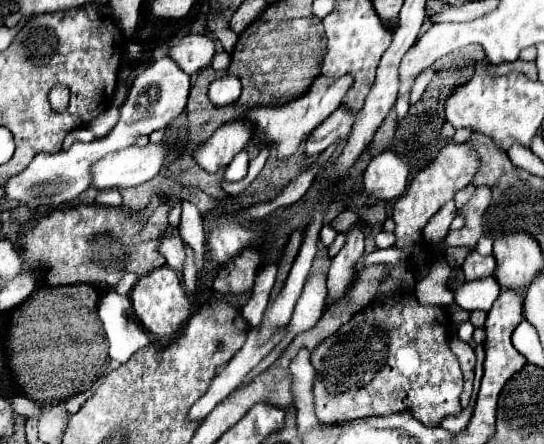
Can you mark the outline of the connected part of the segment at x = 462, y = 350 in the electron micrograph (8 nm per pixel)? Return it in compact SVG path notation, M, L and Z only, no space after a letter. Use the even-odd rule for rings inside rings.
M454 331L454 337L450 339L450 349L452 353L458 357L460 361L460 367L462 367L462 373L464 373L464 391L462 391L462 407L466 409L468 403L470 403L470 395L472 395L472 381L474 381L474 365L476 365L476 355L472 351L472 347L468 343L462 343L458 337L456 337L456 331Z

